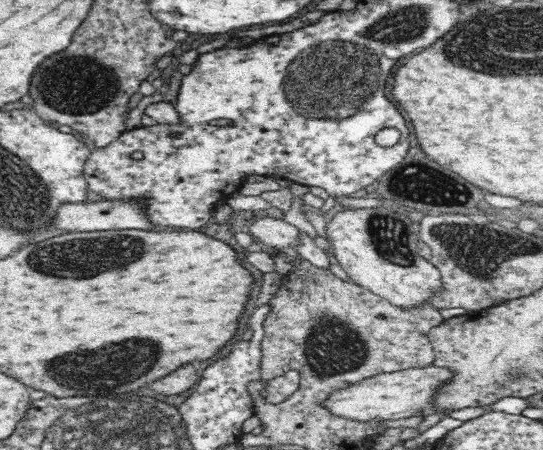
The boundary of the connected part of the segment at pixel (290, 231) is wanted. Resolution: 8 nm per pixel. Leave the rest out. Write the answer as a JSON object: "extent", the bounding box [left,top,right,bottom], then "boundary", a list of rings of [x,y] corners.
{"extent":[248,216,300,250],"boundary":[[[268,216],[259,220],[255,219],[248,229],[253,237],[259,239],[260,243],[274,250],[283,250],[286,247],[296,249],[300,244],[299,229],[283,219]]]}

